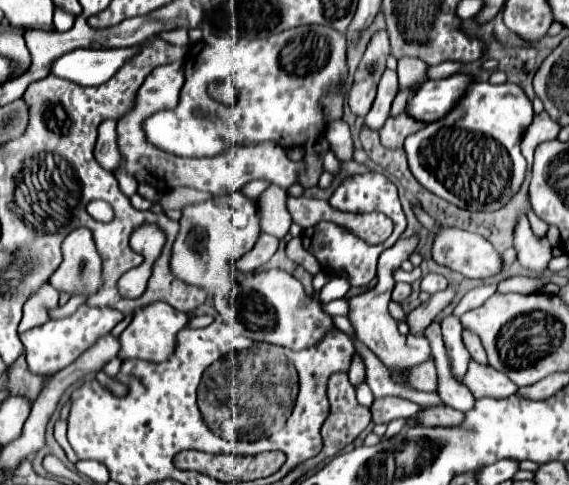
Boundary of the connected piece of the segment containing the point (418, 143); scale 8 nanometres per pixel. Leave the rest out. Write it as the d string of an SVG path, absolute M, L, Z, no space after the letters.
M475 83L449 115L405 139L409 169L427 191L461 209L497 211L515 197L527 177L519 145L533 115L533 105L519 85Z

